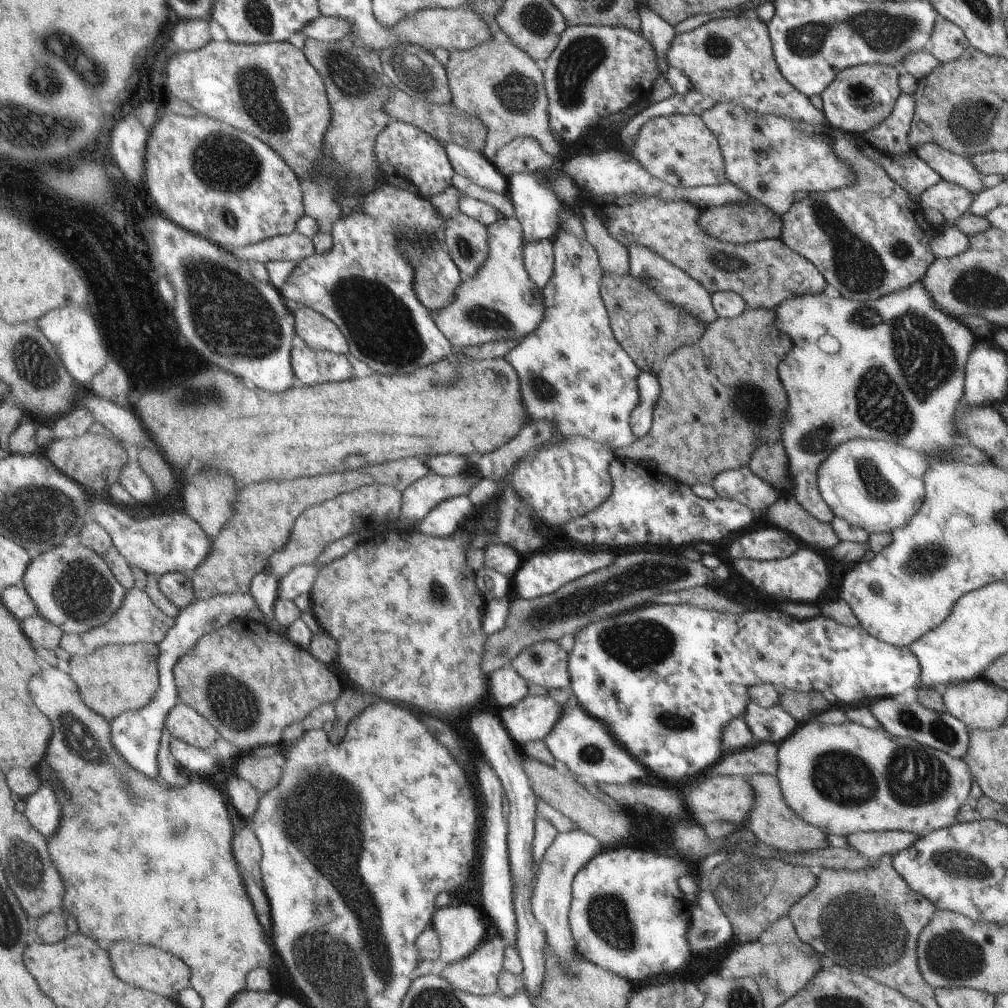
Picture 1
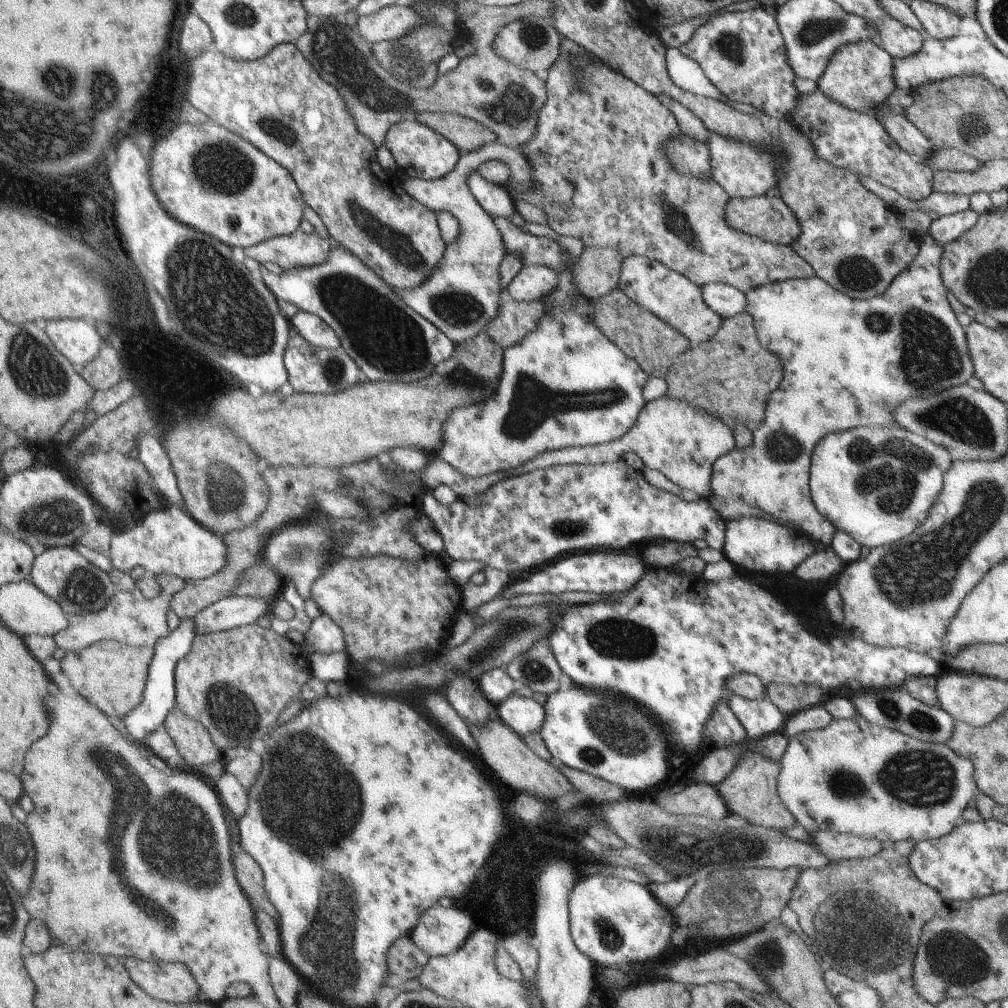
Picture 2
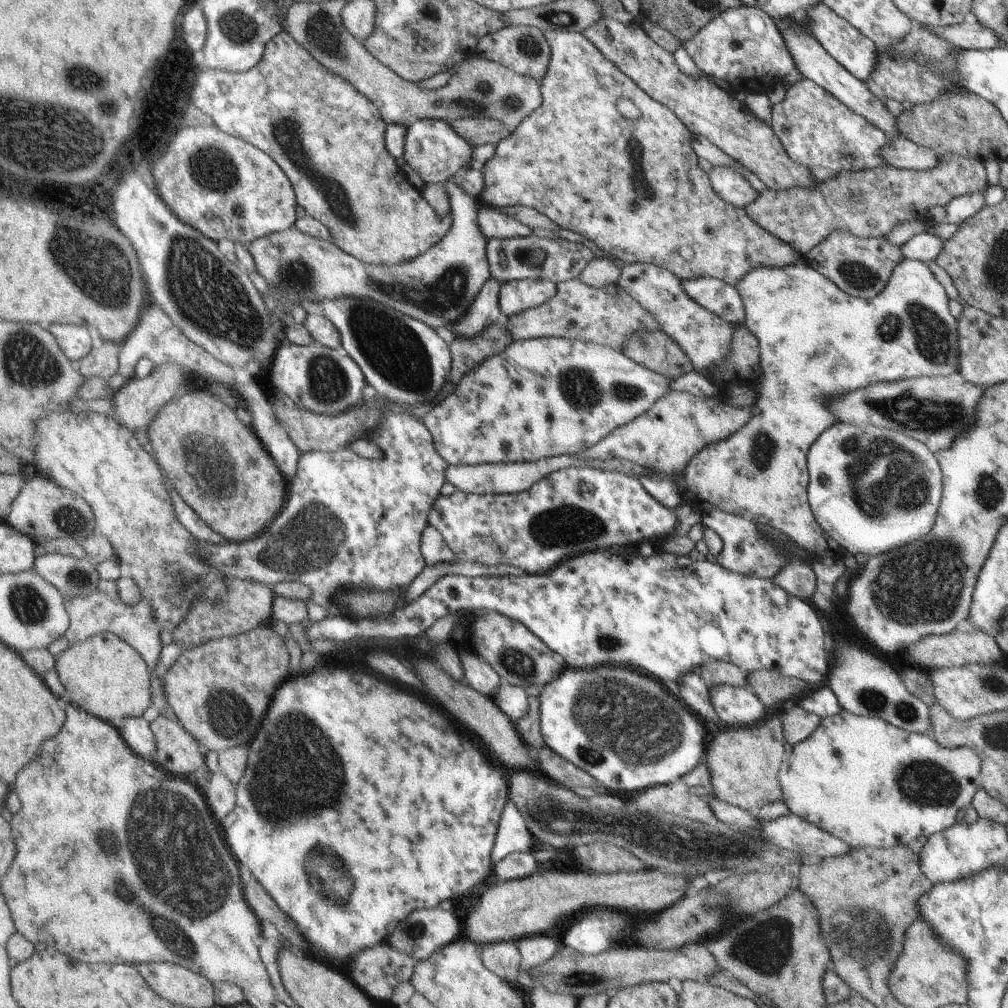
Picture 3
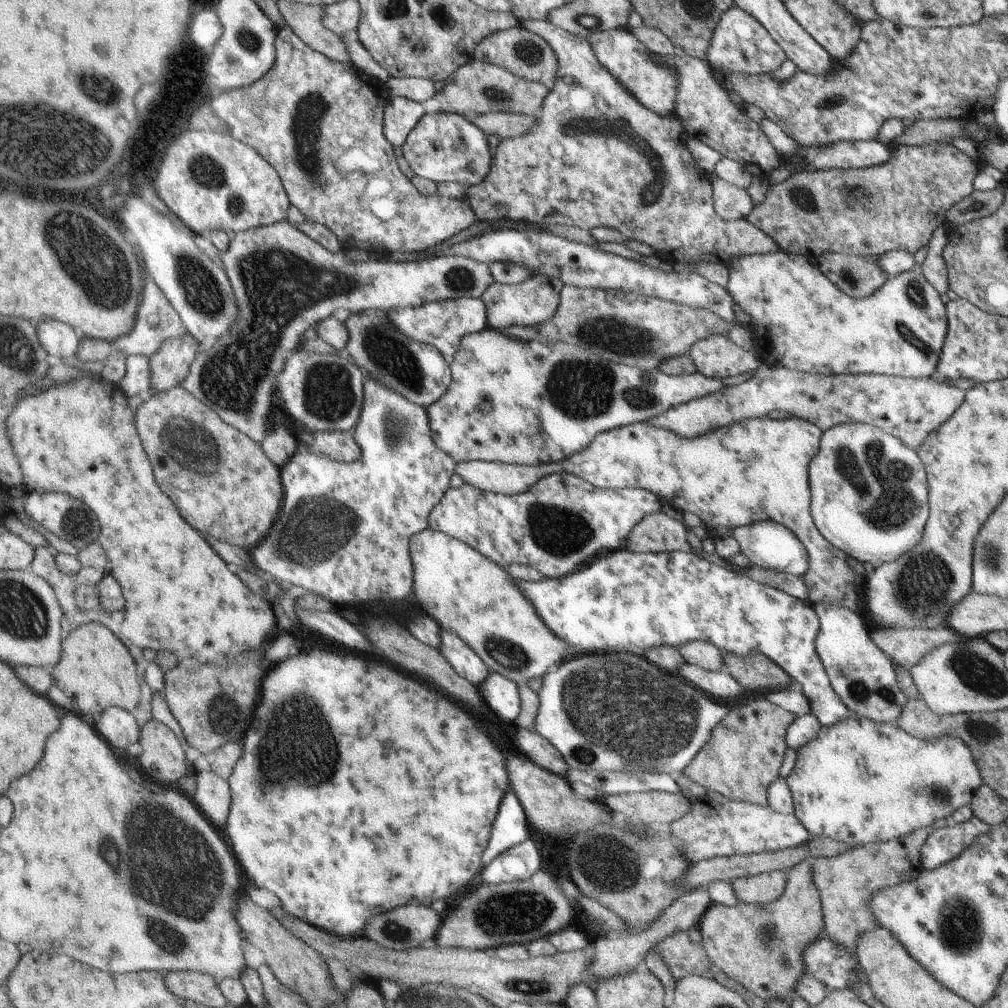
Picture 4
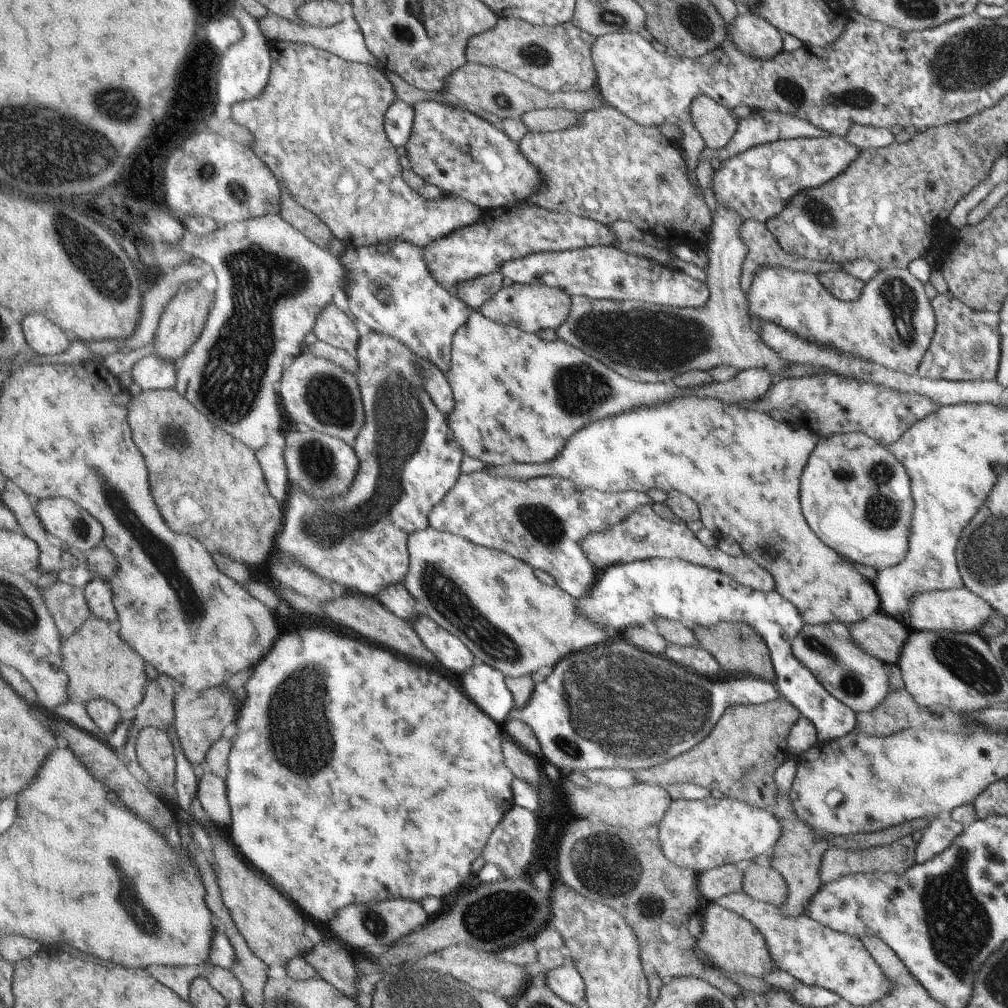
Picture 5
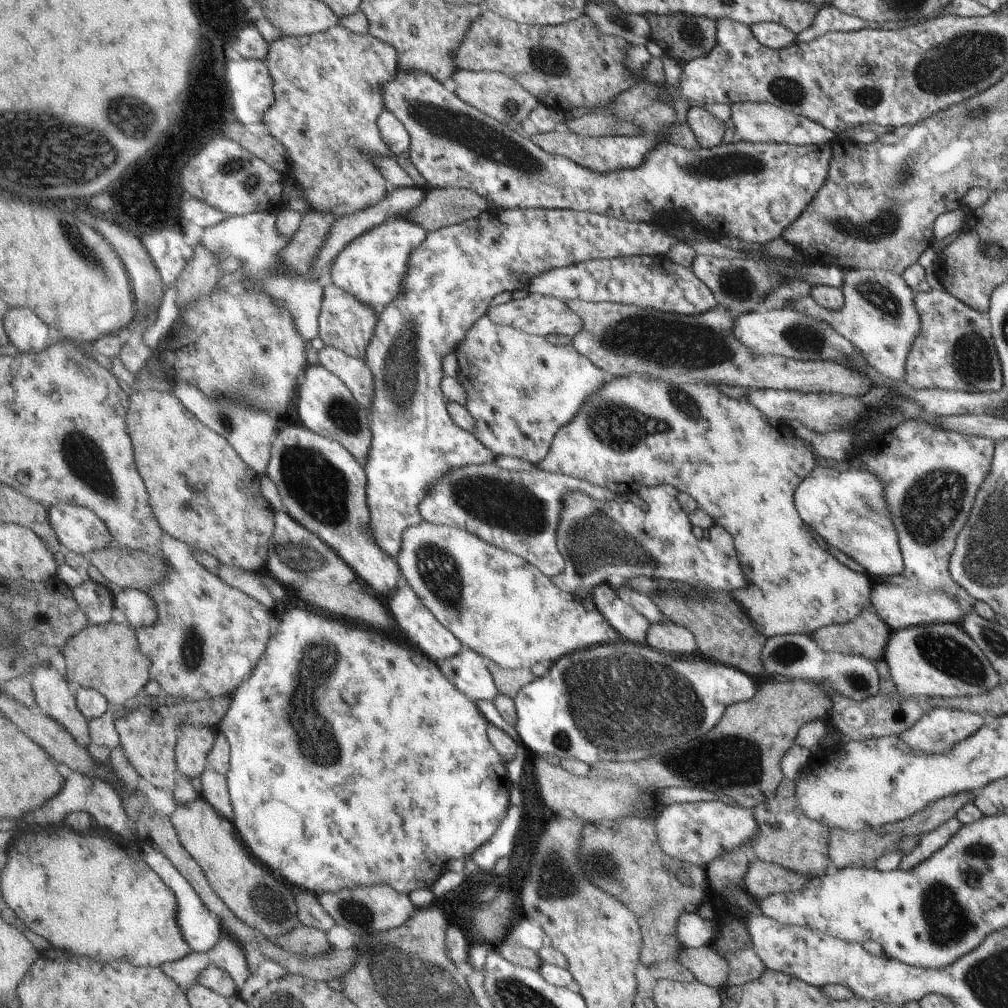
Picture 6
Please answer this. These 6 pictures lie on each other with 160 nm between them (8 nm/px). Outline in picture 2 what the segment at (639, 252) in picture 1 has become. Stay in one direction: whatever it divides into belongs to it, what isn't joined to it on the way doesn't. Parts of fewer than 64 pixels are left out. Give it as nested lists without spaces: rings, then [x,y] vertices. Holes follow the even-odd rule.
[[[625,256],[621,261],[616,288],[623,291],[631,302],[677,329],[691,347],[705,343],[720,329],[722,317],[703,302],[700,287],[657,261]]]

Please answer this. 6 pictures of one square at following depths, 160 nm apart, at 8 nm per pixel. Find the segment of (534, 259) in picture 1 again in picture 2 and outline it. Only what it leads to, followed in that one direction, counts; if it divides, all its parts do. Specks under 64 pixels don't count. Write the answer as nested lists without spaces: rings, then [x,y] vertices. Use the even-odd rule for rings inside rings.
[[[523,267],[505,287],[515,302],[528,303],[547,297],[558,283],[558,276],[547,267]]]

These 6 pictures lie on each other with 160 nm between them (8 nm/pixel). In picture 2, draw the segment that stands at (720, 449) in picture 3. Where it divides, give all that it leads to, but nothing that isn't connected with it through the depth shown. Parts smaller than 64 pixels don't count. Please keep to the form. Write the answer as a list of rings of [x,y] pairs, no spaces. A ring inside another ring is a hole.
[[[925,232],[919,238],[918,254],[913,258],[909,266],[905,266],[899,275],[892,280],[887,290],[883,294],[874,296],[871,299],[851,300],[849,296],[833,290],[831,286],[815,275],[804,279],[783,280],[775,283],[765,283],[755,289],[751,289],[747,294],[747,313],[750,314],[755,324],[757,336],[762,338],[762,343],[766,347],[775,344],[775,356],[781,356],[781,364],[785,364],[785,372],[783,372],[783,380],[775,391],[771,392],[771,397],[766,402],[766,411],[763,422],[755,427],[751,432],[752,443],[743,448],[731,449],[727,454],[718,456],[711,465],[711,480],[709,484],[710,495],[716,496],[724,501],[737,501],[744,507],[757,509],[765,513],[769,520],[774,519],[781,523],[786,523],[789,528],[803,534],[807,537],[811,544],[815,546],[827,546],[833,536],[834,526],[827,519],[824,519],[813,504],[811,495],[809,494],[808,476],[811,474],[811,454],[815,450],[816,442],[825,435],[834,432],[847,431],[855,427],[871,427],[871,428],[891,428],[896,427],[891,424],[892,412],[896,410],[899,403],[903,403],[905,399],[915,398],[919,394],[933,394],[937,391],[945,391],[948,388],[956,387],[965,383],[974,374],[972,362],[969,356],[968,348],[965,348],[965,337],[963,336],[963,328],[957,324],[953,312],[947,298],[945,298],[945,288],[939,276],[940,260],[943,256],[943,248],[937,245],[936,241],[929,237],[929,233]]]

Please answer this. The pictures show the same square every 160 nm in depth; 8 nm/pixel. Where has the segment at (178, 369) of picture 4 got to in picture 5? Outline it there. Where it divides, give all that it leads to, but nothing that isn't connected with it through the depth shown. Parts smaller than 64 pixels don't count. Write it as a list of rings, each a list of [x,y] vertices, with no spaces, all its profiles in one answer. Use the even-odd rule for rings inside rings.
[[[199,279],[190,280],[186,285],[185,289],[180,289],[166,304],[155,330],[155,355],[175,361],[176,364],[185,353],[188,353],[188,350],[204,331],[205,322],[209,318],[209,312],[211,312],[214,301],[209,294],[209,290]]]

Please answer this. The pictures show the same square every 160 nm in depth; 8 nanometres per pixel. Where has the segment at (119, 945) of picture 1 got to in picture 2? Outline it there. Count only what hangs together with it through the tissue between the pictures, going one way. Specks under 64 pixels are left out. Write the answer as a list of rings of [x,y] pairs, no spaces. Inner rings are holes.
[[[129,958],[127,968],[132,979],[157,1000],[172,1003],[190,1003],[200,1000],[202,988],[189,966],[174,962],[161,963]]]

